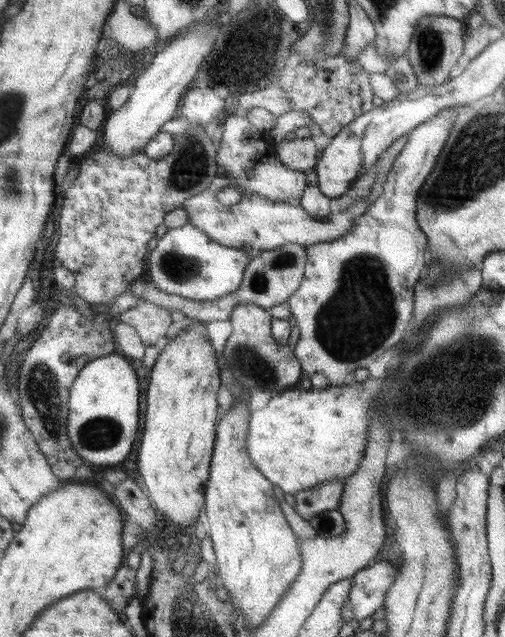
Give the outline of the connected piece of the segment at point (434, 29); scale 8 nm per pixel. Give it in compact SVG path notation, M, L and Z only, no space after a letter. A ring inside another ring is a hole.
M423 16L417 24L417 28L413 30L413 38L411 44L407 48L407 60L411 64L411 70L417 78L417 86L425 86L425 88L433 88L433 86L443 86L449 80L449 70L453 66L457 66L459 56L463 56L465 50L465 42L463 42L463 34L469 32L467 28L463 30L463 24L455 18L447 18L447 16Z

